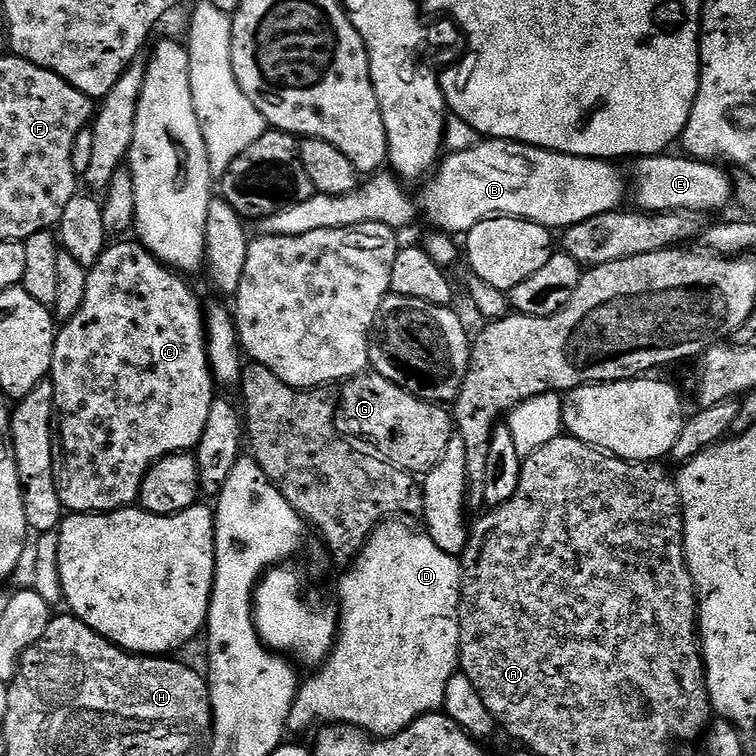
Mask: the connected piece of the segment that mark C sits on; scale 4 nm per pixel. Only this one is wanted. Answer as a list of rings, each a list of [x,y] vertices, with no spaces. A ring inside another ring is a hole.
[[[139,242],[133,244],[116,244],[104,249],[102,258],[98,258],[98,262],[93,268],[88,269],[88,281],[86,282],[86,298],[82,298],[82,306],[78,310],[78,314],[74,314],[74,318],[63,321],[62,327],[56,333],[56,345],[54,346],[54,358],[52,359],[52,371],[50,379],[54,386],[54,398],[52,399],[54,405],[54,436],[58,441],[58,447],[54,452],[54,463],[56,466],[56,486],[58,488],[58,498],[61,506],[69,513],[75,514],[77,512],[116,512],[119,508],[131,508],[139,501],[140,487],[146,478],[149,470],[156,465],[162,458],[173,456],[176,452],[191,453],[196,445],[200,443],[202,438],[202,430],[206,430],[206,418],[210,418],[210,406],[212,401],[217,399],[218,392],[216,392],[217,385],[214,383],[212,369],[208,363],[208,342],[206,339],[206,324],[202,319],[202,308],[200,312],[200,300],[192,292],[164,292],[164,272],[166,273],[165,265],[157,260],[153,252],[148,252],[144,249],[144,245]]]

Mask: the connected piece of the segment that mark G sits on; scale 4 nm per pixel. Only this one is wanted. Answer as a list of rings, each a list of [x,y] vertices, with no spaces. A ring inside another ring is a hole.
[[[365,370],[359,376],[343,381],[341,388],[344,389],[340,392],[340,400],[338,396],[338,407],[335,409],[336,430],[341,437],[354,436],[362,443],[369,444],[364,446],[374,450],[375,455],[396,468],[413,474],[426,474],[439,462],[442,454],[446,454],[448,443],[454,439],[454,416],[445,405],[432,404],[428,400],[418,398],[402,390],[402,386],[371,370]]]

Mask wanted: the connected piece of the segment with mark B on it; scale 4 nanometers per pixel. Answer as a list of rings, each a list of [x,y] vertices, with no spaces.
[[[488,138],[483,142],[477,143],[476,147],[470,150],[448,152],[447,155],[439,161],[438,167],[431,173],[430,179],[423,185],[423,187],[425,186],[424,216],[433,224],[431,226],[433,229],[445,234],[457,234],[456,232],[466,234],[471,228],[478,226],[478,222],[482,222],[494,216],[517,216],[519,220],[529,220],[549,230],[563,230],[574,226],[578,222],[586,222],[586,218],[594,218],[598,214],[615,212],[623,205],[620,203],[624,200],[624,192],[626,196],[626,176],[625,173],[623,176],[616,167],[617,165],[615,163],[607,160],[595,160],[592,156],[571,156],[565,152],[552,152],[548,148],[535,148],[533,144],[517,144],[511,140],[494,140]]]

